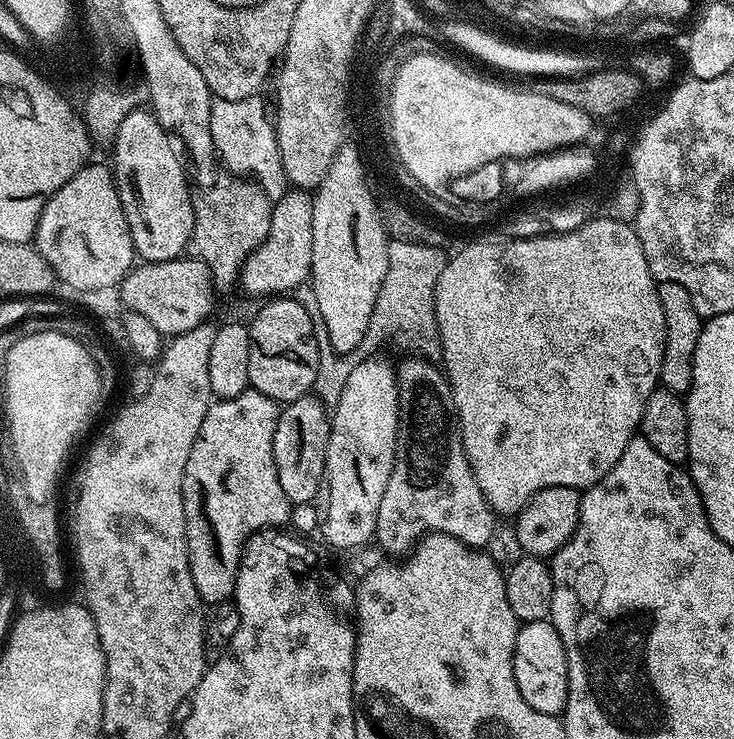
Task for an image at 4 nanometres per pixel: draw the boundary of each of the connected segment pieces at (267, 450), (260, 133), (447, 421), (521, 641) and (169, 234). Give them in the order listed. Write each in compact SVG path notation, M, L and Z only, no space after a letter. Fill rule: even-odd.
M249 390L238 398L216 400L202 418L202 430L190 446L182 478L190 574L205 605L231 601L244 546L255 532L287 525L294 512L274 466L274 430L281 405Z
M257 94L250 98L238 98L238 102L213 99L210 106L210 138L216 147L216 155L219 163L229 168L231 175L236 178L251 180L267 194L269 200L275 202L281 200L290 191L290 185L286 178L286 170L282 170L282 158L278 154L278 142L276 130L270 108L264 105L263 95Z
M412 354L409 360L398 364L396 385L400 399L396 457L394 470L390 470L386 494L382 494L382 502L378 506L375 543L380 543L381 550L392 555L389 557L400 558L411 552L429 532L441 532L450 538L458 538L458 542L471 548L487 549L490 538L496 533L498 517L486 502L474 478L474 470L466 458L447 376L433 361L425 360L419 354Z
M551 619L521 623L516 629L514 642L514 678L522 698L542 714L559 717L568 697L568 659L562 638Z
M150 110L126 114L122 126L118 126L116 131L114 147L116 149L112 152L111 163L114 165L116 189L120 195L122 210L126 214L126 222L130 226L130 238L136 247L137 257L150 264L181 259L192 241L194 230L194 196L193 193L188 193L190 177L182 163L181 153Z

